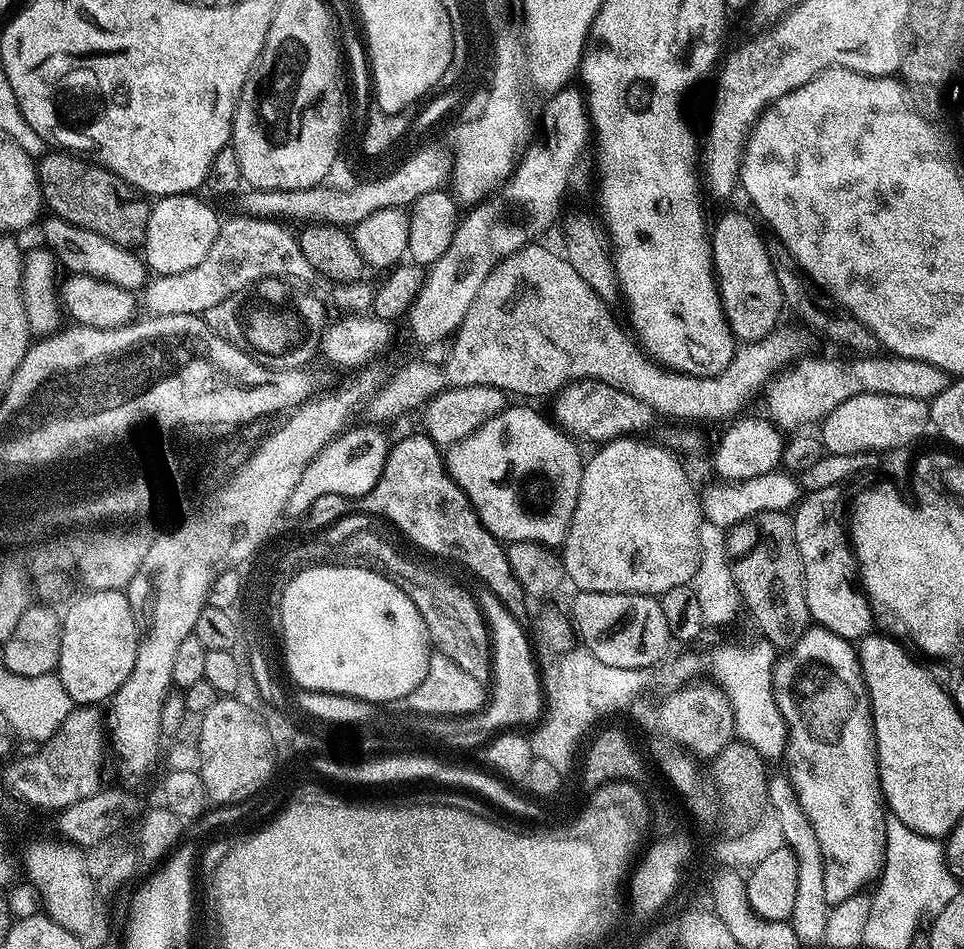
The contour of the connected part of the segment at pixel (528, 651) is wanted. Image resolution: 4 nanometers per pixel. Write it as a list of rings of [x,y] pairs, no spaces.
[[[488,600],[488,609],[484,611],[486,623],[490,629],[490,647],[492,650],[492,670],[490,673],[490,699],[484,708],[484,724],[501,724],[504,730],[512,730],[516,724],[528,724],[539,721],[542,716],[541,675],[530,636],[524,633],[525,625],[515,620],[504,608],[502,601]]]

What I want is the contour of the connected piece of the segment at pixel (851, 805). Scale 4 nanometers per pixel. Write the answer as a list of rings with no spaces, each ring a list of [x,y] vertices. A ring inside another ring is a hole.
[[[809,626],[795,647],[788,653],[785,660],[782,658],[775,661],[773,674],[773,690],[776,696],[777,708],[787,724],[787,749],[788,767],[786,773],[796,788],[797,798],[800,799],[802,810],[810,825],[814,828],[815,837],[822,850],[822,858],[825,866],[826,898],[831,905],[850,898],[850,894],[865,889],[870,880],[875,881],[884,870],[884,855],[886,854],[886,805],[880,790],[880,764],[876,760],[876,735],[872,729],[872,707],[868,701],[868,688],[864,684],[864,676],[860,673],[860,657],[857,649],[851,643],[838,634],[819,626]]]

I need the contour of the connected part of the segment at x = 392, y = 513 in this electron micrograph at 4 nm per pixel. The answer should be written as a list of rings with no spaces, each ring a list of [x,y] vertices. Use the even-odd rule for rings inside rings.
[[[420,432],[389,447],[380,478],[356,504],[362,511],[392,522],[401,535],[412,536],[434,552],[454,554],[472,568],[476,568],[482,558],[488,562],[492,546],[501,545],[481,523],[468,495],[449,475],[439,445]]]

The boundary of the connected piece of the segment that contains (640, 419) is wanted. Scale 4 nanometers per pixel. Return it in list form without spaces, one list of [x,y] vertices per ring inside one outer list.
[[[578,380],[575,384],[569,384],[555,397],[554,403],[555,423],[581,441],[607,442],[618,440],[621,436],[644,434],[647,428],[654,427],[658,421],[658,413],[646,402],[604,384],[601,380]]]

